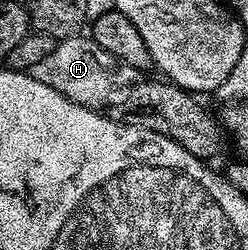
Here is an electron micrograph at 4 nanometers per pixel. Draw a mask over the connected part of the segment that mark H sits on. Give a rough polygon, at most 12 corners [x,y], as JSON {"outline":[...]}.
{"outline":[[85,34],[58,40],[31,74],[104,109],[139,76]]}

